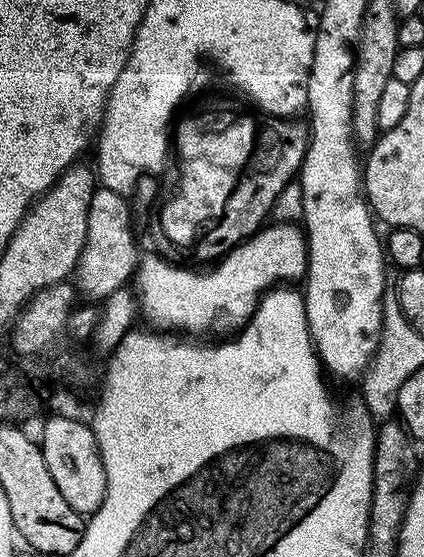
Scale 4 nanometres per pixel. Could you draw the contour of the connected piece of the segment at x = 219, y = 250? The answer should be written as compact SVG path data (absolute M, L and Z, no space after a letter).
M288 118L283 121L284 128L288 132L280 132L276 140L281 144L280 153L276 156L276 161L268 168L265 176L248 176L237 179L229 194L229 201L219 219L211 226L204 228L202 238L194 246L194 251L198 254L198 260L202 262L214 262L230 254L231 250L237 248L252 235L265 227L268 215L272 212L272 207L276 204L276 199L288 188L288 183L297 179L302 165L304 165L304 155L308 153L308 141L310 139L310 128L307 123L299 124L299 119Z

